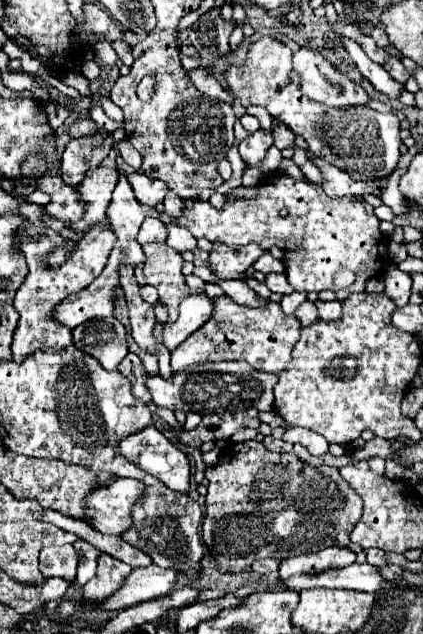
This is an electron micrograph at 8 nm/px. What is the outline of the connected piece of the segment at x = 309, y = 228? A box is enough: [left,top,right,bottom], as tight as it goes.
[176,173,388,299]

